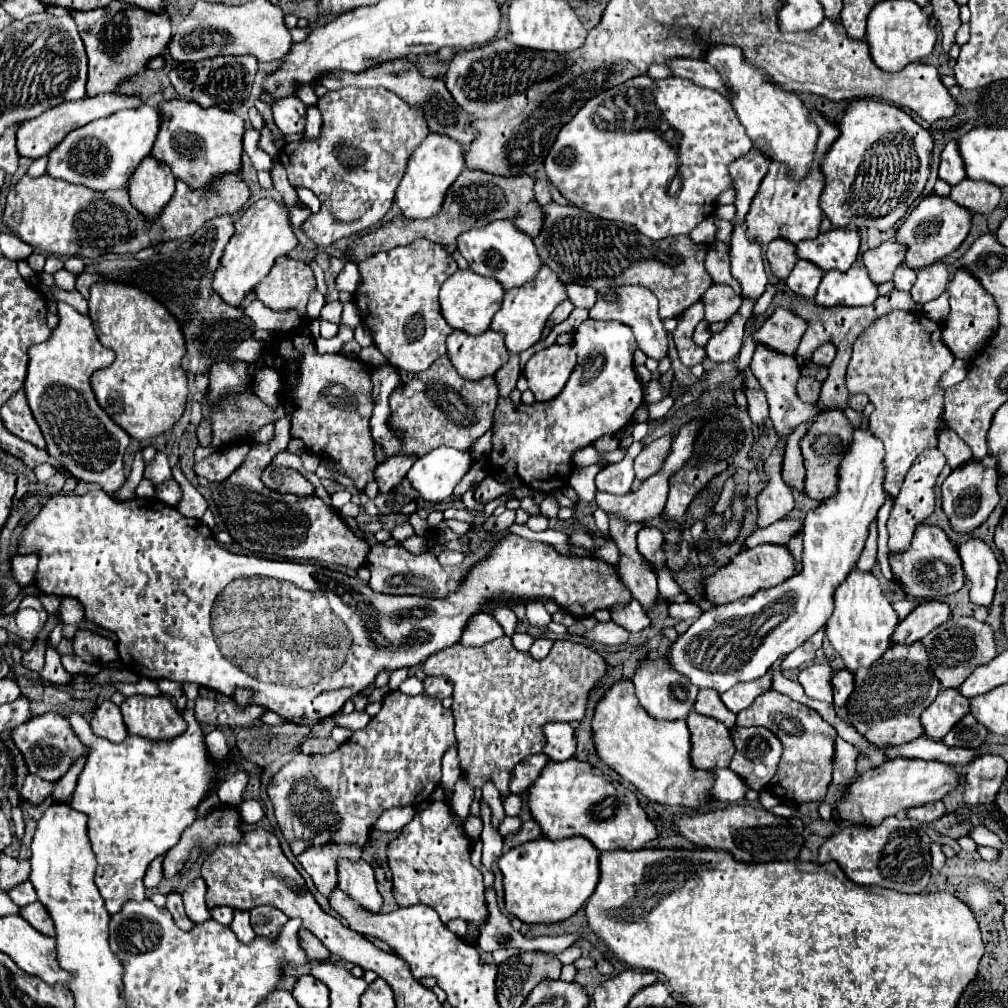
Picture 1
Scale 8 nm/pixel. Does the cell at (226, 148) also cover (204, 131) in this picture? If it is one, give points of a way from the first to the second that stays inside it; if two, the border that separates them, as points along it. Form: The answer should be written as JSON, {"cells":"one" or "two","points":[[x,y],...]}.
{"cells":"one","points":[[215,141]]}

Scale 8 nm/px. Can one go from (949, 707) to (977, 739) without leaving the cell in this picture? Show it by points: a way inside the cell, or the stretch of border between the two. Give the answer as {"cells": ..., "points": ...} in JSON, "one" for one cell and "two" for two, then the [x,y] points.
{"cells":"two","points":[[942,742],[942,739],[951,731],[951,728],[961,718],[970,713]]}

